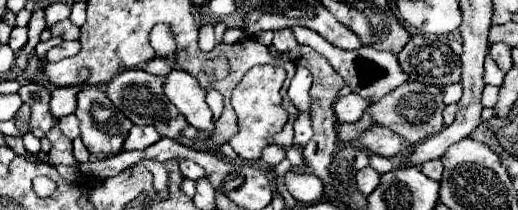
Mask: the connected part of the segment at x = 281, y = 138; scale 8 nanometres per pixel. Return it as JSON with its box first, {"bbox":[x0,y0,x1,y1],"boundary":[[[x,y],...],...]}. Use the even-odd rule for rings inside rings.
{"bbox":[269,106,297,148],"boundary":[[[293,106],[293,116],[289,116],[287,126],[281,132],[277,132],[275,136],[271,136],[269,144],[277,144],[277,146],[283,146],[283,148],[289,148],[293,144],[293,122],[295,120],[297,120],[297,110]]]}

